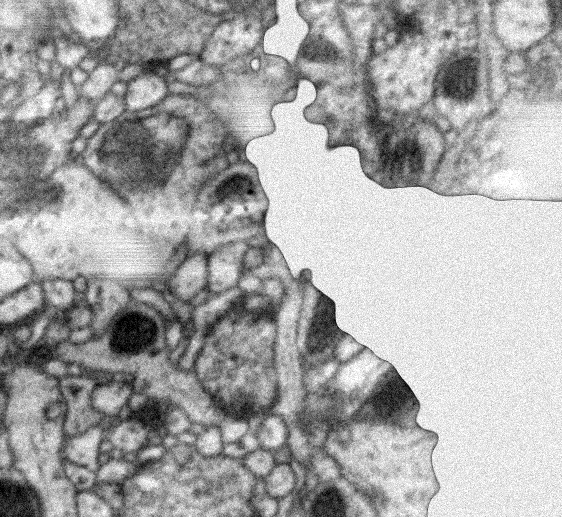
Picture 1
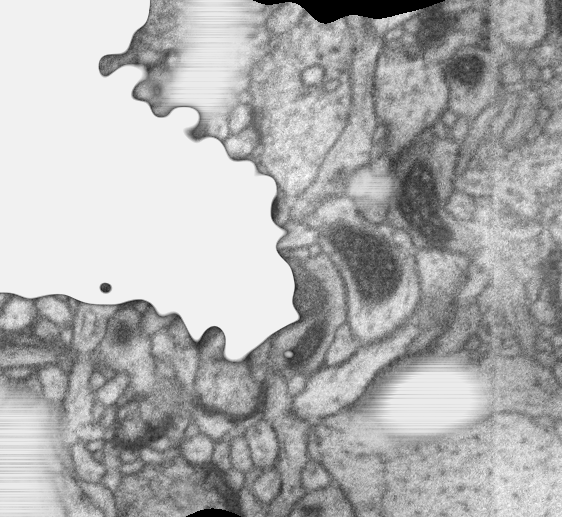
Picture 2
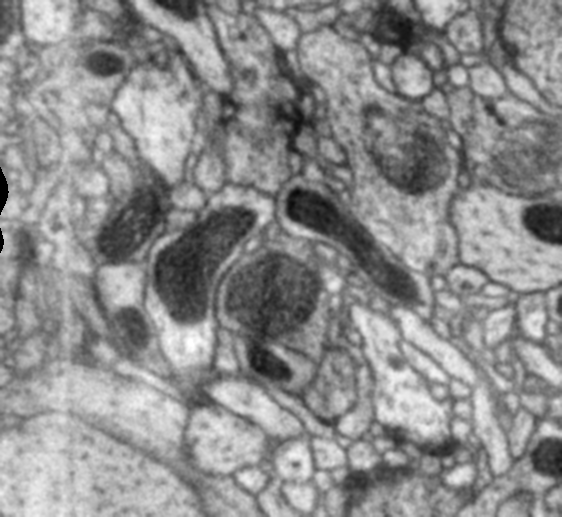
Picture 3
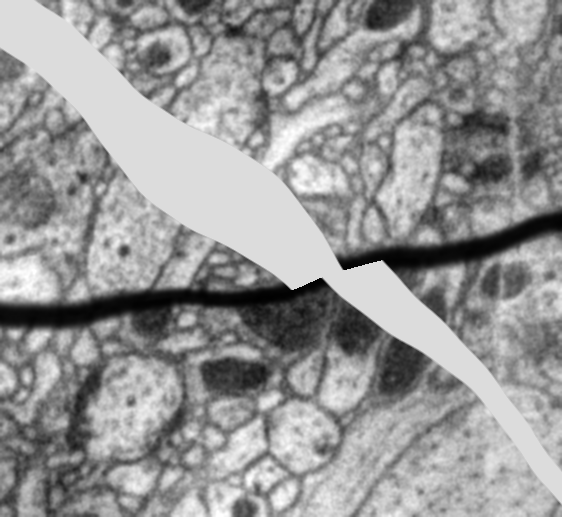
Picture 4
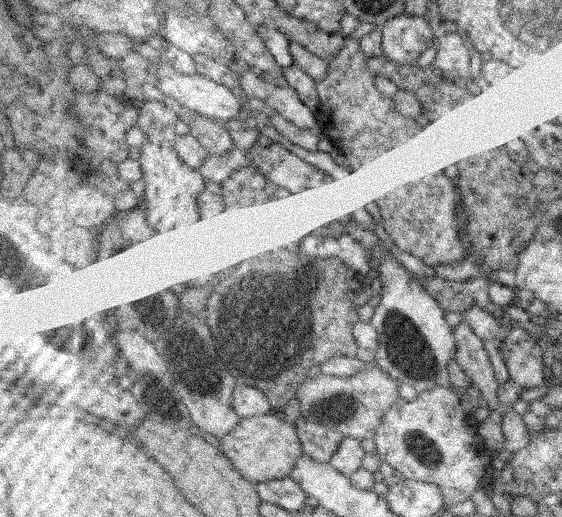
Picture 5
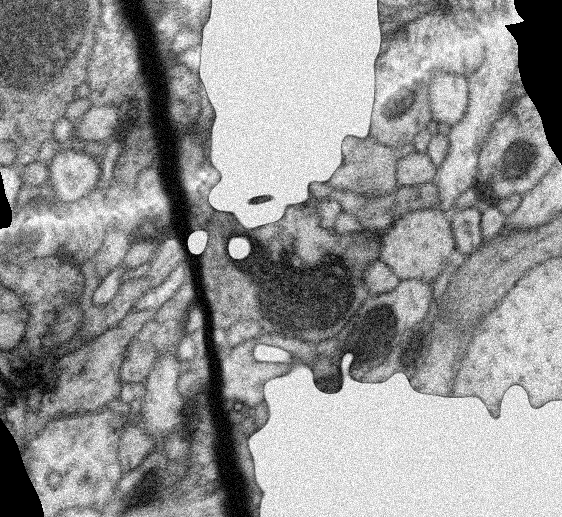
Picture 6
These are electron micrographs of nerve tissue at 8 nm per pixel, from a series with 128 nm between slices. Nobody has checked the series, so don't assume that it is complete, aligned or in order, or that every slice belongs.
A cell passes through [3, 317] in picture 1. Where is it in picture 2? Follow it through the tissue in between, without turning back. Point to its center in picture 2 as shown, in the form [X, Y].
[20, 315]

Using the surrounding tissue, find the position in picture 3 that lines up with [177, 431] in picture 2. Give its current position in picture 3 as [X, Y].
[384, 431]

